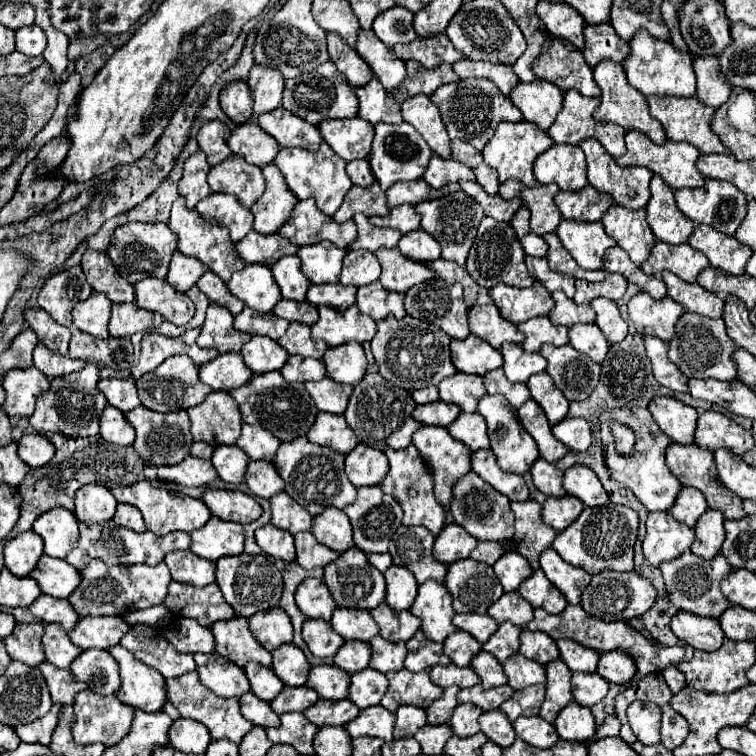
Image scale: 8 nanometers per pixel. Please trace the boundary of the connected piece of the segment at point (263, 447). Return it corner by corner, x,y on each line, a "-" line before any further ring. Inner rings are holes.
243,423
241,437
237,439
237,445
253,459
253,461
271,461
277,447
281,445
279,439
275,439
267,429
259,425
247,425

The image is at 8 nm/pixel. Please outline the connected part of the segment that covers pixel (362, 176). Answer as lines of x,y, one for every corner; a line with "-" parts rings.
367,159
347,163
347,175
351,177
353,185
359,185
359,187
369,187
375,181
375,177
371,175
371,167
369,167

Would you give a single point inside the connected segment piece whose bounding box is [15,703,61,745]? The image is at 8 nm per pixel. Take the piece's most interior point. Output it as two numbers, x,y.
39,732

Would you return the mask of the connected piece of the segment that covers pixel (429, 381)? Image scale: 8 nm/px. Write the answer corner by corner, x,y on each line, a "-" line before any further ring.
405,315
401,321
393,317
377,321
377,333
371,339
371,351
375,363
379,365
379,373
411,393
415,389
439,385
441,379
457,373
449,357
449,343
451,337
441,327

